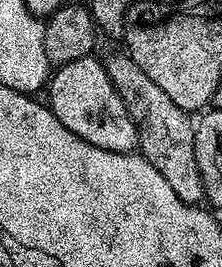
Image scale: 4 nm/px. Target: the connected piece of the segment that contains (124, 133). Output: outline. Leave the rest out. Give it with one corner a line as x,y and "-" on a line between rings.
88,55
79,61
65,63
52,72
47,84
47,106
71,133
83,137
91,145
108,151
132,152
137,147
137,129
127,113
104,62

